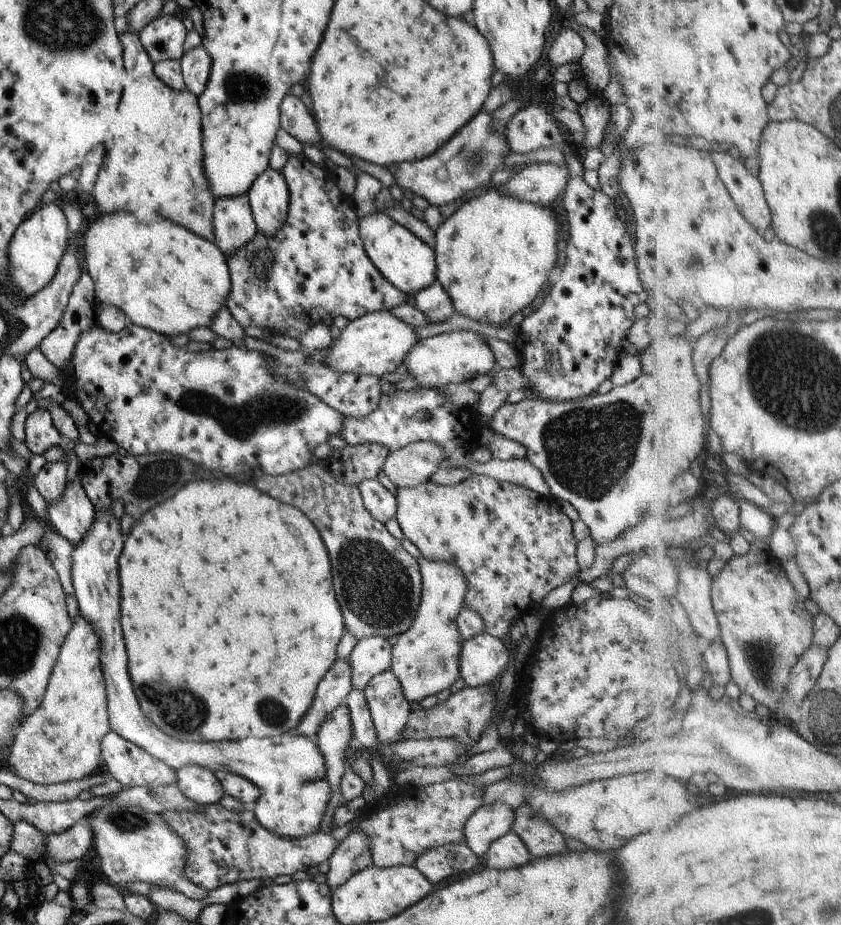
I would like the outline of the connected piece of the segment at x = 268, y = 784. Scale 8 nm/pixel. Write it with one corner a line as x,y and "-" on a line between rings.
94,510
84,537
70,553
70,577
78,614
92,627
100,640
100,669
106,690
106,711
111,731
122,739
135,743
149,756
172,769
185,765
199,765
211,772
227,771
252,782
261,792
271,793
305,781
323,779
324,760
314,740
295,732
274,737
247,737
236,741
193,742
178,741
162,733
139,708
127,670
128,660
123,648
120,627
118,558
124,547
119,519
110,510

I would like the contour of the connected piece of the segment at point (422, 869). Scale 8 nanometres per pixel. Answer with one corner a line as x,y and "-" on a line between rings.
461,842
428,848
414,860
413,866
431,884
439,884
455,874
459,876
471,872
479,861
480,859

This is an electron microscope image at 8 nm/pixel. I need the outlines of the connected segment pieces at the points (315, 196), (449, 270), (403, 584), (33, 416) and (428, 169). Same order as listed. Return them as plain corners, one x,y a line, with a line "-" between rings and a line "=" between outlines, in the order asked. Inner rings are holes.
300,153
289,155
279,171
290,179
291,203
288,206
286,221
275,234
265,236
257,231
240,249
235,249
225,256
230,280
225,305
242,329
253,325
264,330
295,328
297,332
305,332
311,326
321,323
325,316
343,316
352,321
373,311
390,311
411,300
405,293
390,285
372,265
370,258
367,258
358,235
359,218
354,200
351,195
339,191
333,170
320,168
-
265,249
272,254
272,264
269,269
264,269
261,275
257,275
250,266
252,254
264,253
=
489,186
485,193
464,201
457,210
449,215
438,228
434,230
434,242
432,246
435,261
435,280
441,284
445,292
449,295
454,310
457,311
459,315
461,314
461,316
467,316
467,318
478,320
481,323
491,322
491,324
501,324
501,322
509,320
515,312
527,308
527,306
537,298
537,295
541,292
541,288
543,288
543,284
549,280
551,272
555,273
555,268
560,259
560,257
557,256
557,246
555,245
557,244
557,240
561,237
558,213
557,205
546,206
539,203
522,201
514,196
507,196
506,194
500,193
494,186
=
317,461
282,475
262,474
254,487
277,498
279,502
298,508
317,529
329,560
335,600
339,604
344,628
356,640
404,633
420,599
420,574
414,559
363,506
359,489
335,480
=
40,406
26,416
23,443
32,454
45,455
49,449
58,449
60,438
44,407
=
481,110
474,114
435,154
386,168
393,176
394,184
408,197
419,196
435,207
455,202
467,192
489,184
491,174
498,170
497,167
503,164
503,156
510,152
503,130
505,126
491,130
491,114

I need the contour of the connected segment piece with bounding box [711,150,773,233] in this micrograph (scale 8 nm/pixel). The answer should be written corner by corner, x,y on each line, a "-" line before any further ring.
713,150
711,153
720,172
721,180
728,186
729,192
740,207
740,211
745,215
745,218
761,233
764,230
769,230
769,228
773,229
772,210
770,209
760,178
751,174
750,170
745,168
743,159
733,158
726,151

